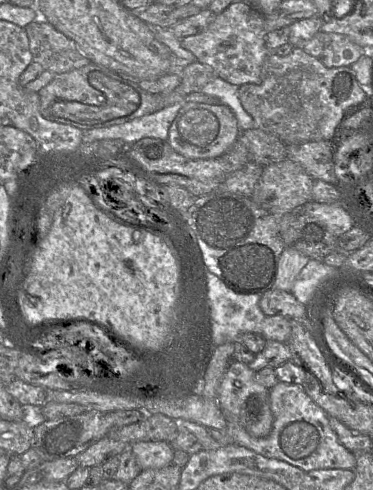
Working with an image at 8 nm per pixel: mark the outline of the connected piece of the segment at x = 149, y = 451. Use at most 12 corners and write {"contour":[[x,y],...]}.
{"contour":[[166,441],[129,448],[141,470],[166,467],[175,453]]}

